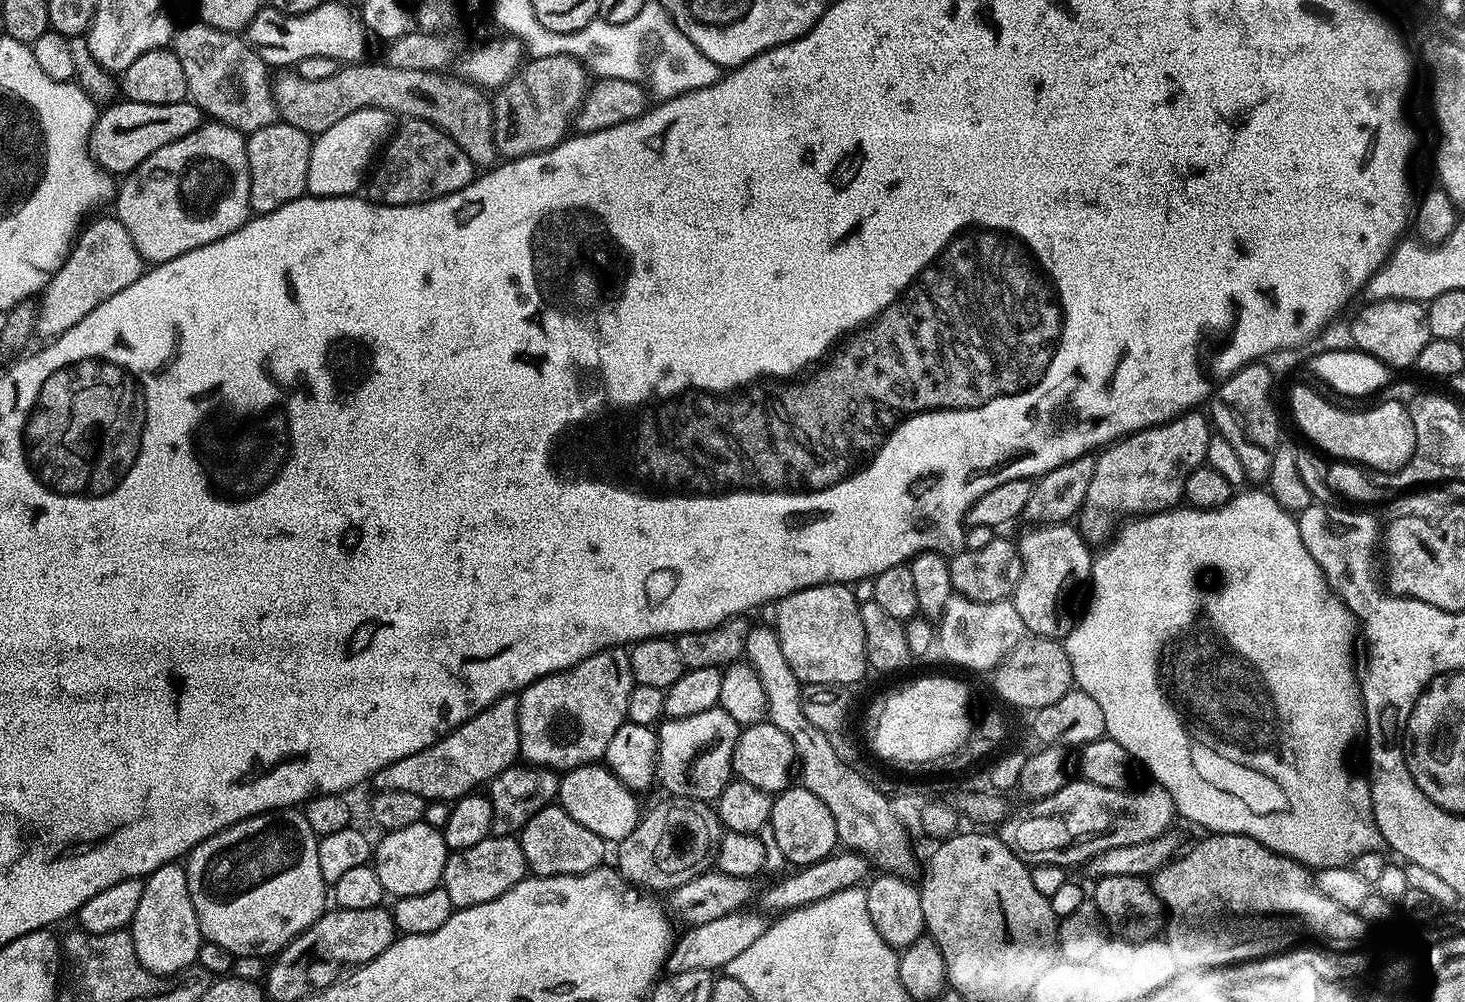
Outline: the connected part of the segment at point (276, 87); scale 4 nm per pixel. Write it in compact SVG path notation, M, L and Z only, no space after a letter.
M357 62L341 66L330 78L304 78L299 71L284 70L280 77L275 77L272 85L272 97L276 103L279 119L290 126L298 126L298 130L309 134L319 134L330 130L334 122L342 122L346 114L363 108L381 108L400 118L429 120L437 128L443 129L449 137L478 166L491 165L496 158L495 140L492 136L492 104L486 98L487 93L469 83L463 77L446 76L443 71L427 72L426 70L406 70L398 66L390 66L387 62L368 64Z

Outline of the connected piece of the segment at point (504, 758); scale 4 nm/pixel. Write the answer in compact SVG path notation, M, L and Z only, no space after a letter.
M515 695L503 696L501 700L495 700L486 710L482 710L474 718L470 718L460 728L455 728L452 733L448 736L442 737L438 742L434 742L434 746L430 746L426 750L422 750L418 754L410 754L406 758L402 758L398 762L394 762L388 768L378 770L378 774L374 774L371 778L370 784L376 792L389 792L391 788L394 790L406 790L409 794L418 794L424 797L425 801L449 801L455 802L460 799L461 796L466 796L477 791L476 788L487 785L494 779L498 774L502 774L502 770L512 767L513 764L517 763L518 757L520 756L520 735L518 734L518 706L520 705L519 699Z

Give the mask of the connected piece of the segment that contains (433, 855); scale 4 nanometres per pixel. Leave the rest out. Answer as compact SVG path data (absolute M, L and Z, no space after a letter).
M421 822L402 826L402 830L384 832L381 837L374 844L374 867L378 882L382 882L389 897L426 894L426 890L441 887L446 858L450 851L441 829Z

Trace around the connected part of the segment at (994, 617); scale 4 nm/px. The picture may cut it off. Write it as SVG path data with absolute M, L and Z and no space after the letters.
M953 595L946 602L938 621L938 646L952 664L972 672L991 673L1025 639L1026 629L1011 599L998 602L974 602Z

